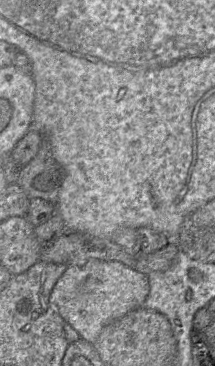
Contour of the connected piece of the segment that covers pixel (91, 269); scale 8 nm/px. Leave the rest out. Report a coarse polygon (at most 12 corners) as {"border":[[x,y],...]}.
{"border":[[119,261],[66,267],[51,291],[93,345],[141,308],[146,274]]}

